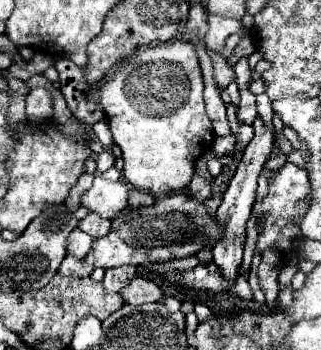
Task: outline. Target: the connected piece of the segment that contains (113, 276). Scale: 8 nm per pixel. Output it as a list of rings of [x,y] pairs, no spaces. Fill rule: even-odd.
[[[121,266],[121,268],[105,270],[105,278],[103,278],[105,292],[121,292],[121,288],[131,282],[131,278],[135,278],[133,266]]]

